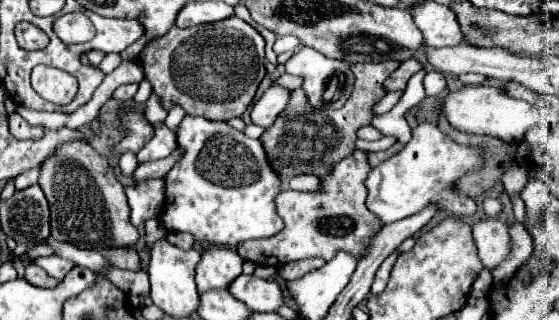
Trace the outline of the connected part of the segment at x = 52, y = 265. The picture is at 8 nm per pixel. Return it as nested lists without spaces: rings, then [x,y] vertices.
[[[52,255],[52,257],[38,257],[36,265],[40,265],[42,269],[46,269],[46,273],[50,273],[50,277],[58,279],[58,283],[66,277],[66,273],[74,267],[72,261],[66,261],[64,257]]]

